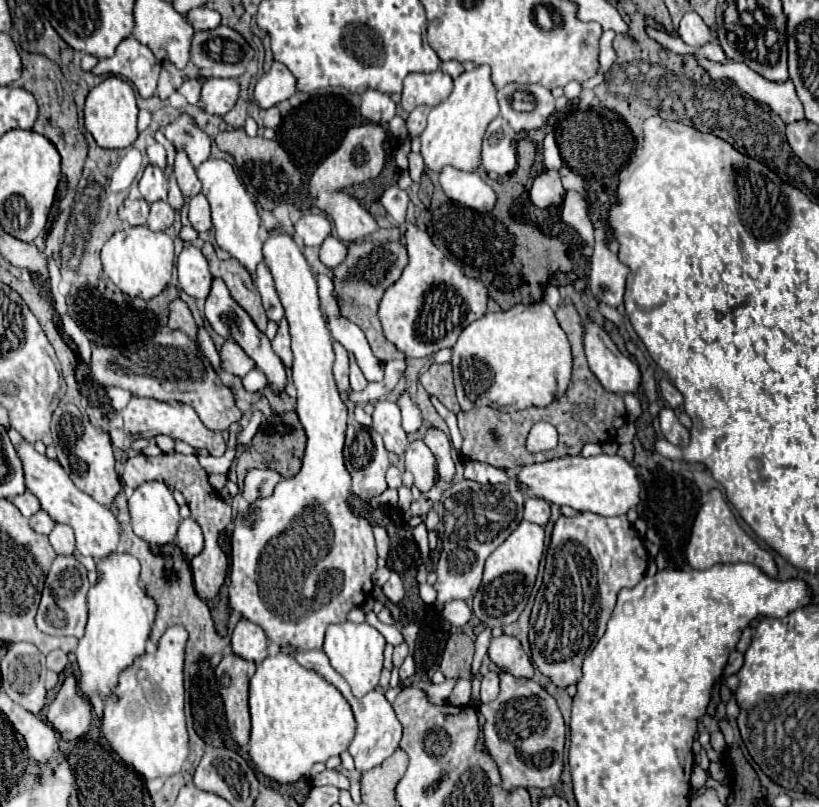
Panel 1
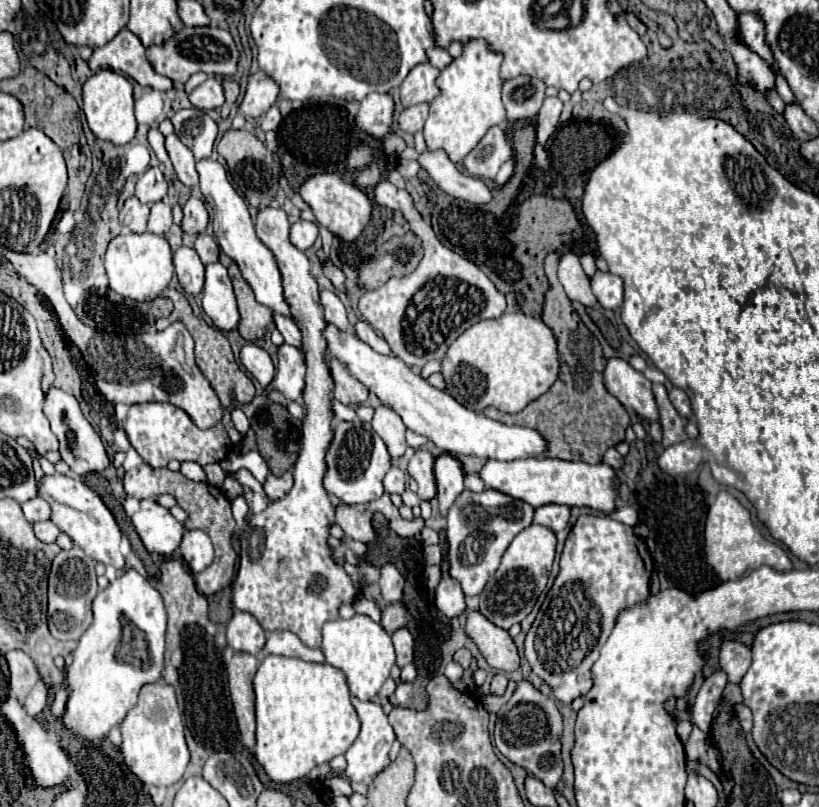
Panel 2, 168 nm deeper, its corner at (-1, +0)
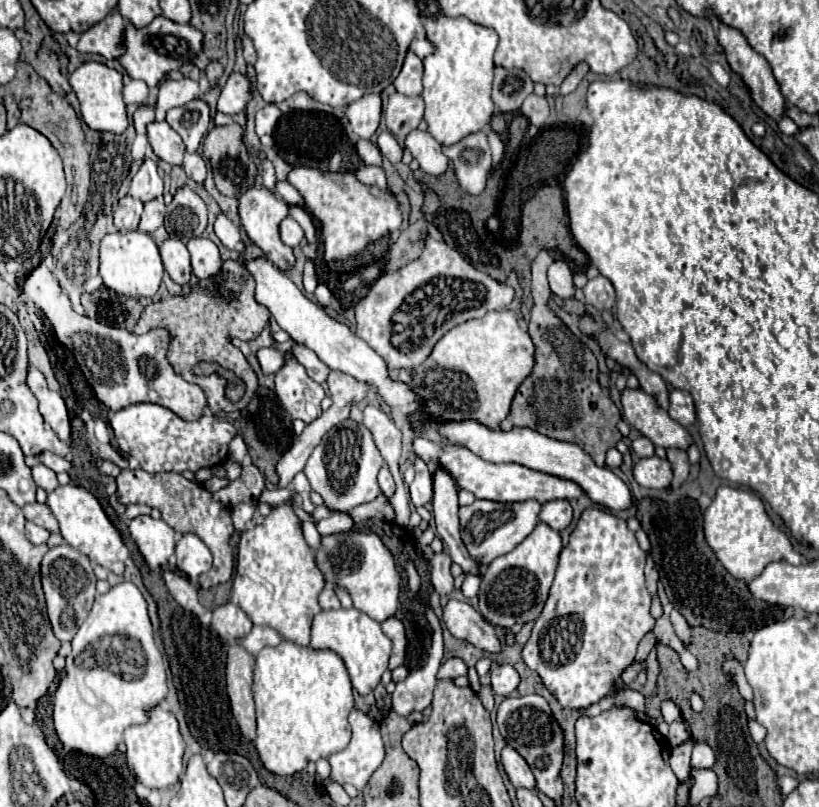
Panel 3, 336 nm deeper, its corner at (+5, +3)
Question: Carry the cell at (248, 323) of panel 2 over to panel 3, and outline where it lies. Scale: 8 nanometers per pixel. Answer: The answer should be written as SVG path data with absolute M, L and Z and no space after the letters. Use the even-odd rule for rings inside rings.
M228 259L228 261L224 261L222 271L216 279L198 281L198 285L192 285L190 294L184 295L184 297L168 295L156 303L150 303L144 309L140 321L136 323L134 333L140 335L140 333L146 333L150 329L166 327L174 335L174 339L170 343L168 359L170 359L174 371L180 373L190 383L196 383L196 375L192 373L192 367L200 361L218 361L224 369L230 369L240 379L244 379L246 381L246 401L230 403L230 401L222 399L224 397L224 379L220 379L218 375L198 377L198 383L200 383L202 391L206 393L208 407L212 409L212 413L218 413L218 411L232 413L232 411L244 409L250 403L250 399L254 397L254 393L258 389L258 379L256 379L256 373L250 369L248 361L244 359L244 355L228 341L234 338L253 340L262 333L268 319L270 319L270 313L266 311L266 307L262 307L254 299L254 281L250 279L244 265L234 261L234 259ZM214 353L218 357L202 357L202 355L214 355Z

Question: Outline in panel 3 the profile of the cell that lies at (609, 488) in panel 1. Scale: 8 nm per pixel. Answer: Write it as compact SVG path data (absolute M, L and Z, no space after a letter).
M416 437L412 443L412 449L424 461L442 463L442 467L454 477L456 485L460 489L474 493L476 499L490 499L490 501L502 501L502 503L534 499L538 503L546 503L546 501L554 501L554 499L568 499L570 501L570 499L578 499L582 495L582 487L570 479L562 479L556 475L534 471L534 469L528 469L528 467L518 465L518 463L486 463L484 459L480 459L478 455L474 455L466 447L454 447L454 445L440 447L440 445L436 445L424 437Z

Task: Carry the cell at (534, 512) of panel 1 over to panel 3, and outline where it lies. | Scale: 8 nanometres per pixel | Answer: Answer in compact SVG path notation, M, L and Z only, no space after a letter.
M564 499L544 503L542 511L540 511L540 521L550 525L556 531L566 529L570 525L570 521L572 521L572 507L570 507L570 503L564 501Z

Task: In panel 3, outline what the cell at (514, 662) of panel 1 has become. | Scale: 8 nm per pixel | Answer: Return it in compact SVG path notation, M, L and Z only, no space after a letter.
M450 599L444 607L442 621L456 639L468 641L488 653L500 653L502 643L496 635L496 629L472 605Z

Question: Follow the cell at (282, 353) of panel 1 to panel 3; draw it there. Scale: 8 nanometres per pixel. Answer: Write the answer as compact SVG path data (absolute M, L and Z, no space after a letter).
M286 353L286 363L276 373L276 395L292 419L310 423L322 413L320 403L326 393L294 359L294 355Z

